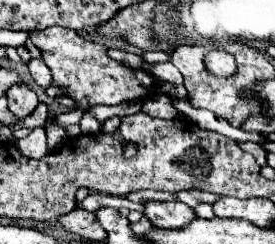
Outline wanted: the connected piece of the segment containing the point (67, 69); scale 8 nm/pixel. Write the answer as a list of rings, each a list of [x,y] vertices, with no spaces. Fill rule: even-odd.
[[[59,26],[31,30],[29,40],[41,50],[41,58],[53,76],[51,84],[63,88],[65,94],[77,102],[79,108],[87,108],[93,104],[121,104],[145,100],[157,90],[155,76],[147,74],[145,70],[133,70],[111,60],[103,44],[83,40],[75,30]]]

